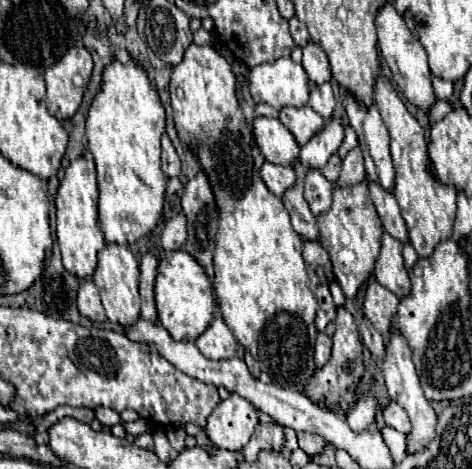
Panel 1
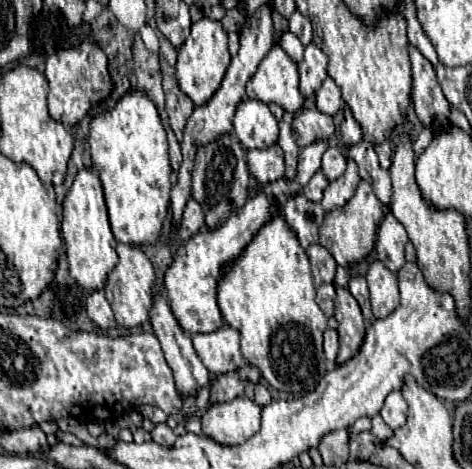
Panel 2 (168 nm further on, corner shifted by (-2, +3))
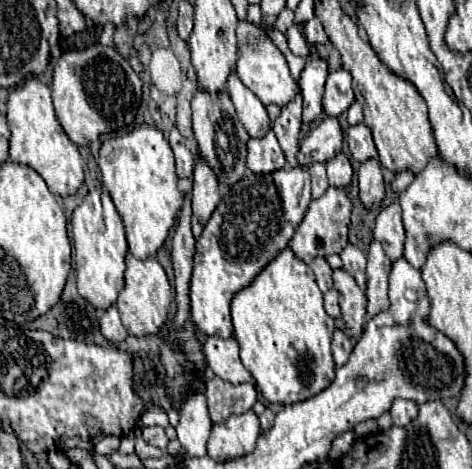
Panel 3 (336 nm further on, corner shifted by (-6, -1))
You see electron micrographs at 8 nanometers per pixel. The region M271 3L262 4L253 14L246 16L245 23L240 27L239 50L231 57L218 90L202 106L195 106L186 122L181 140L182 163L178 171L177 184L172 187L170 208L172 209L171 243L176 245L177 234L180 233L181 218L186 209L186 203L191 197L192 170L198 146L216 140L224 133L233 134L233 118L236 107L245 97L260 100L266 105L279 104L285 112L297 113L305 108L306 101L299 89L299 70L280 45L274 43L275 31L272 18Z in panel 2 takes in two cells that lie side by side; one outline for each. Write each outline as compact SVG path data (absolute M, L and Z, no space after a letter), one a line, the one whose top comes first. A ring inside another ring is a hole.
M271 3L262 4L253 14L246 16L245 23L240 27L239 50L231 57L230 64L226 70L218 90L202 106L195 106L190 118L186 122L183 137L181 140L182 163L178 171L177 184L172 187L170 208L172 209L172 229L170 231L171 243L176 245L177 234L180 233L181 218L186 209L186 203L191 197L192 170L198 146L208 144L216 140L218 136L224 133L233 134L233 118L236 107L245 97L246 83L252 78L260 61L272 49L275 38L274 23L272 18L273 7Z
M277 44L260 61L256 73L246 83L246 94L266 105L279 104L285 112L297 113L307 104L299 89L297 62Z

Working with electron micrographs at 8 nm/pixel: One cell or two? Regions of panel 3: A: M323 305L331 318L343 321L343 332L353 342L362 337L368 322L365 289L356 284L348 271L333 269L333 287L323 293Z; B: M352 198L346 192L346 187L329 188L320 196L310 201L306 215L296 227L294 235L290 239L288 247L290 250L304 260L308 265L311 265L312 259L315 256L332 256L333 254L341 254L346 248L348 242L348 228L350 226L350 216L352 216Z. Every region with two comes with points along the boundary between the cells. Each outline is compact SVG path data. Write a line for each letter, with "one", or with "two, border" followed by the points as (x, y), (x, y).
A: two, border (333, 286), (338, 293), (337, 302), (340, 317)
B: one

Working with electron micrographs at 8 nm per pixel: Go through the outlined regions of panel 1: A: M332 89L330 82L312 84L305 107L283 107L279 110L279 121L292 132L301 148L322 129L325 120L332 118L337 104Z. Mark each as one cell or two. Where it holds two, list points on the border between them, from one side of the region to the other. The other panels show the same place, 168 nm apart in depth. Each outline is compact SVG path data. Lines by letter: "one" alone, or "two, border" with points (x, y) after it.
A: two, border (307, 105), (316, 112), (324, 120)

